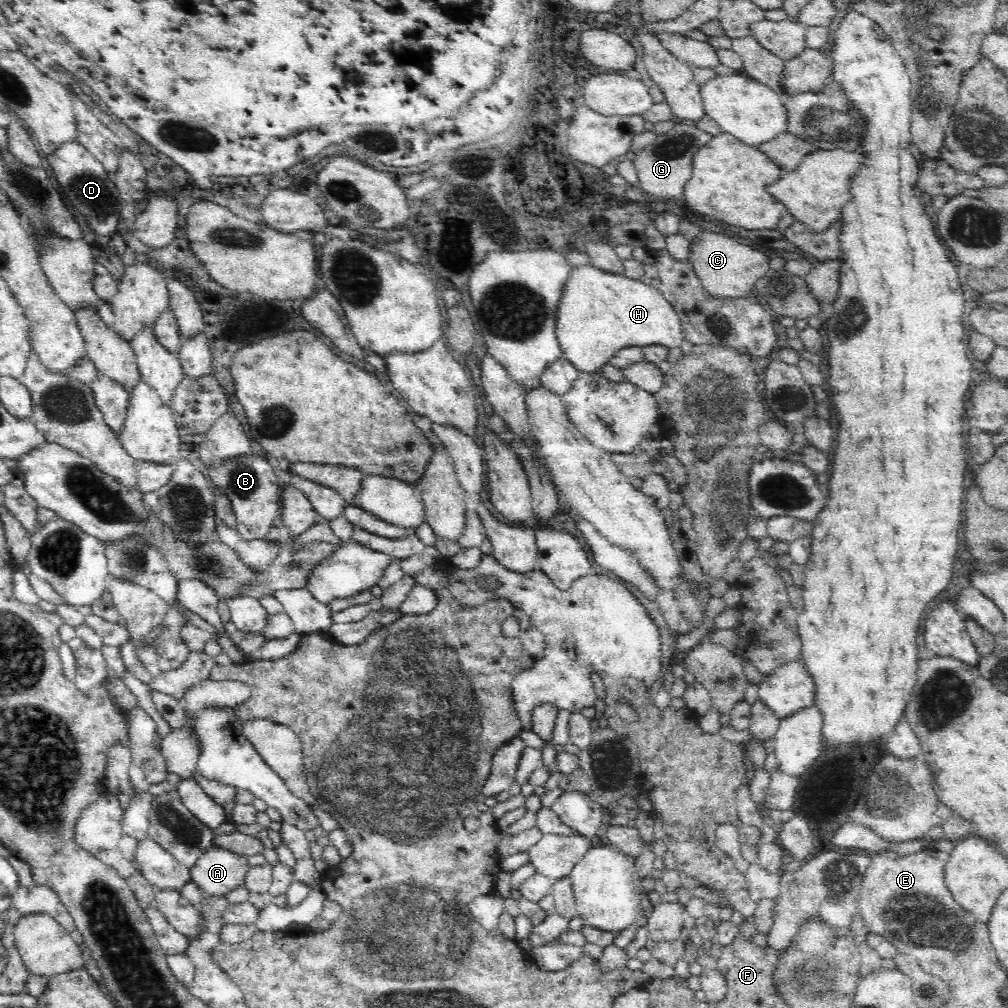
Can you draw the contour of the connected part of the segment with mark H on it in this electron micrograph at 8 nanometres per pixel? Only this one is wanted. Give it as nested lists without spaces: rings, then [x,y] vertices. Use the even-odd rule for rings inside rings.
[[[590,263],[574,266],[569,274],[557,310],[556,334],[563,350],[563,357],[567,358],[580,373],[599,372],[621,348],[662,345],[669,350],[678,348],[685,340],[680,317],[670,301],[666,300],[657,288],[644,284],[641,280],[628,278],[624,274],[606,273],[592,267]]]

